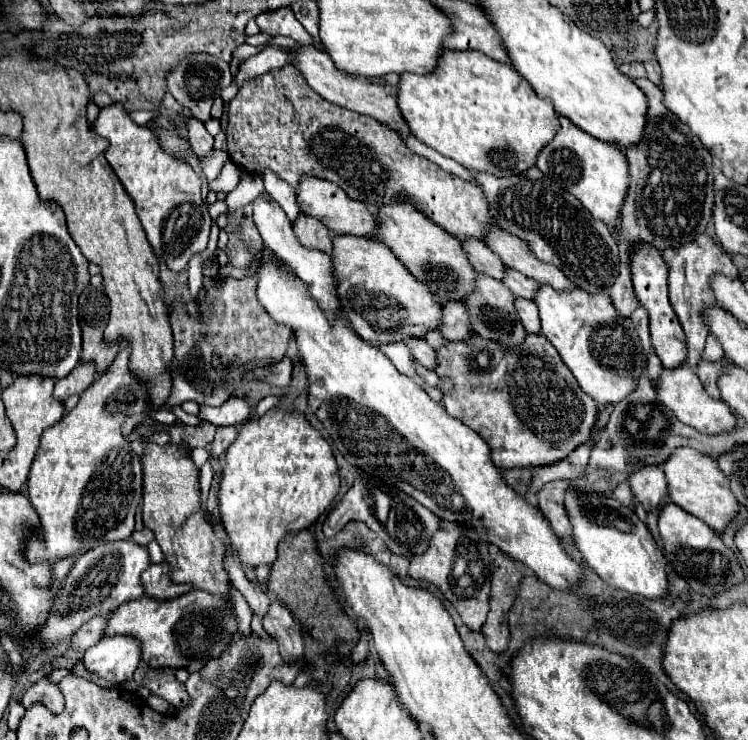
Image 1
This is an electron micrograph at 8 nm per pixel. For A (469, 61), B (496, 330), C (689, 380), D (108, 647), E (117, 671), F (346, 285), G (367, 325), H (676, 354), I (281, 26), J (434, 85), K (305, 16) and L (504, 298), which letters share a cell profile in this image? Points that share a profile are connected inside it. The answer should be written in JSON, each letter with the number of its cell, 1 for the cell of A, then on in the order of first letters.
{"A":1,"B":2,"C":3,"D":4,"E":4,"F":5,"G":5,"H":6,"I":7,"J":1,"K":8,"L":2}

